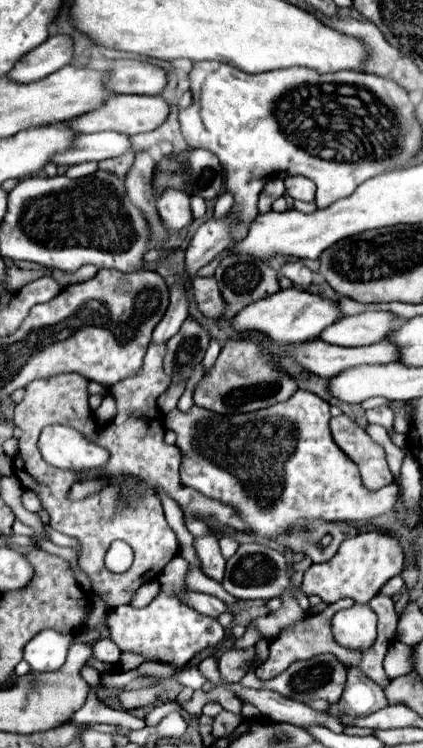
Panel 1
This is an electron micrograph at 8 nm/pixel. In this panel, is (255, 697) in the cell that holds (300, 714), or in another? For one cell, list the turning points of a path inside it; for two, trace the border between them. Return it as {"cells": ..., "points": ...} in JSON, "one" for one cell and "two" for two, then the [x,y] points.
{"cells":"one","points":[[278,707]]}

